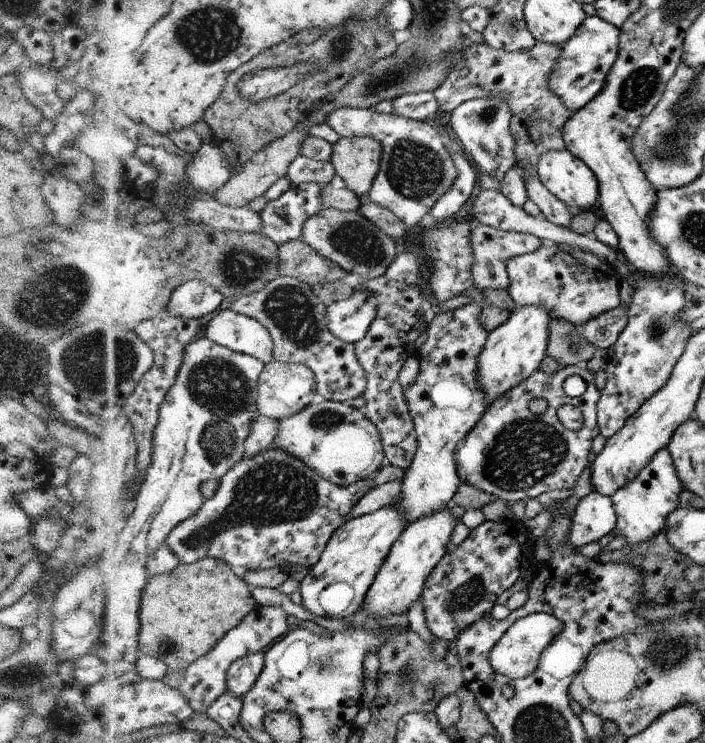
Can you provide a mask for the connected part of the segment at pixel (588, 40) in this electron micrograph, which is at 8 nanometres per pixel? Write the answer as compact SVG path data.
M598 15L586 17L584 24L568 42L561 45L561 60L549 78L549 88L570 112L588 105L605 88L610 68L617 62L621 48L621 29Z

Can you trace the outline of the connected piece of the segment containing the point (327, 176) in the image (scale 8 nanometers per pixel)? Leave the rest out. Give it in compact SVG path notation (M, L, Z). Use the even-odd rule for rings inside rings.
M301 155L291 166L288 178L294 185L316 183L326 186L337 181L336 174L337 172L332 162L320 162Z

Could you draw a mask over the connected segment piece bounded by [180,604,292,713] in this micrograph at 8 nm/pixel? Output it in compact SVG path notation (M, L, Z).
M258 604L252 614L249 614L234 630L225 636L218 646L205 657L194 662L184 672L180 689L190 699L191 707L198 712L207 712L208 709L222 698L228 690L228 672L230 668L242 657L259 652L267 652L279 640L282 640L292 630L290 628L290 612L282 606L264 606Z

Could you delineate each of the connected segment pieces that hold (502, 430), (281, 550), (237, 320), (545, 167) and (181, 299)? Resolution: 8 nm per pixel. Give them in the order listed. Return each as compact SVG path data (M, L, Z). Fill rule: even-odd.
M581 364L561 367L552 374L538 369L530 378L502 394L457 446L457 473L461 482L510 503L527 502L550 490L574 487L586 468L592 441L601 434L597 423L601 391L594 384L594 378L595 374ZM573 374L581 376L587 384L586 391L579 397L569 397L562 389L564 380ZM534 398L546 400L548 408L540 412L530 410L529 402ZM564 404L580 408L584 426L578 432L564 428L558 420L557 410Z
M271 447L258 452L254 458L245 458L220 481L216 495L206 502L206 506L190 520L182 522L168 538L168 546L180 558L182 564L194 564L204 559L217 558L234 566L244 566L247 570L264 570L298 564L313 568L326 552L334 534L354 517L354 506L364 494L376 485L375 475L366 480L358 480L348 487L339 486L326 480L318 470L308 466L304 460Z
M234 306L210 321L205 336L232 350L258 357L267 364L276 360L272 332L260 320L240 314Z
M568 149L551 150L542 154L538 159L537 174L540 182L552 193L560 202L565 202L576 212L588 210L596 204L600 196L600 183L594 171L582 162L581 158L572 154Z
M191 280L175 290L168 310L176 318L206 318L222 306L224 297L225 295L210 283Z

